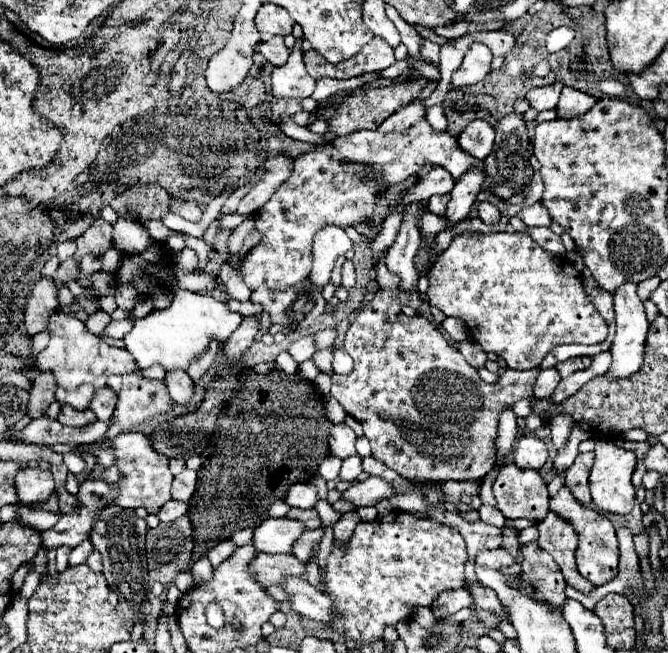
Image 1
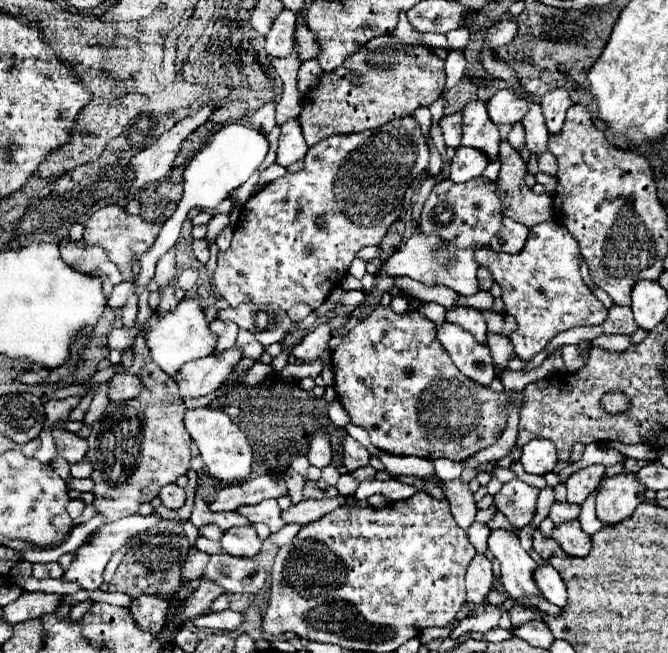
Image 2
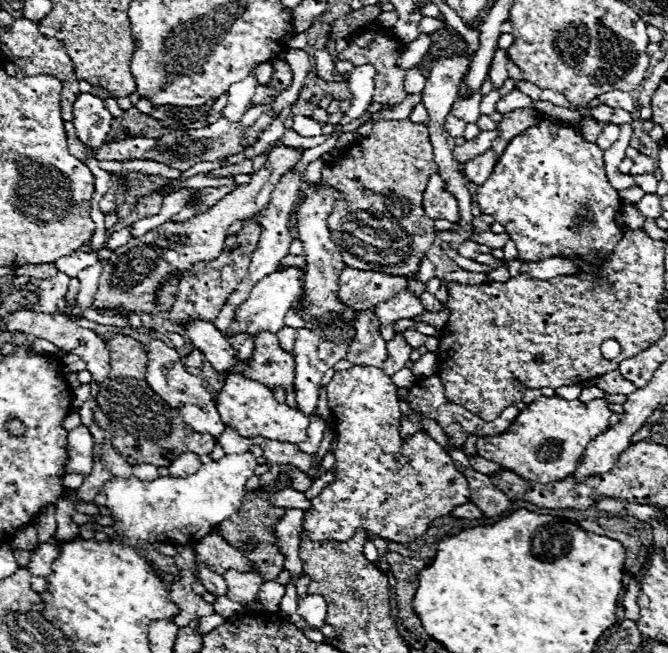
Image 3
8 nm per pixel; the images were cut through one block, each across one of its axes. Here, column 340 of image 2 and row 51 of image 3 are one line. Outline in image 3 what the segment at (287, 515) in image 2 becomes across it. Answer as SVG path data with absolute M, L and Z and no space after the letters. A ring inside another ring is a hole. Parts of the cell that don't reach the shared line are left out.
M496 50L494 60L492 60L492 66L490 66L490 72L488 72L488 76L490 76L490 80L492 80L492 86L494 86L494 88L502 88L502 84L508 80L506 60L508 60L506 50Z

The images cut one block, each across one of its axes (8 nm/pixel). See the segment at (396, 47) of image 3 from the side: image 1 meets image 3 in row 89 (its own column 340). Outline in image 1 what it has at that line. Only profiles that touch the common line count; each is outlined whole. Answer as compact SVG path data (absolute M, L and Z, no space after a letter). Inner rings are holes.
M378 264L376 266L376 282L378 282L378 292L374 294L374 298L370 302L366 302L356 320L350 324L348 332L346 332L346 338L344 338L344 350L354 358L354 370L346 376L332 376L332 388L330 388L330 394L344 406L346 414L354 416L362 428L364 428L364 436L370 440L372 444L372 456L376 460L382 460L388 468L396 470L400 476L404 476L406 480L414 482L414 484L422 484L422 482L444 482L444 480L476 480L476 478L484 478L492 466L494 466L494 460L496 460L496 436L498 436L498 422L500 422L500 412L510 408L514 402L518 400L524 400L524 398L532 398L532 388L534 388L534 382L536 382L536 376L540 374L540 368L534 368L534 370L518 371L518 370L504 370L500 372L500 378L494 386L486 384L478 372L464 360L464 356L460 354L460 350L450 344L444 334L422 314L416 314L416 316L406 316L400 312L400 282L398 278L394 278L384 264Z

